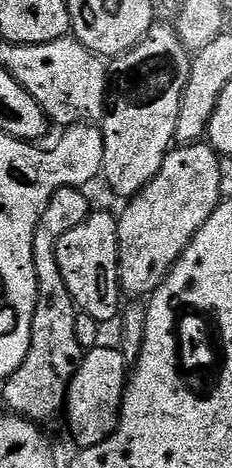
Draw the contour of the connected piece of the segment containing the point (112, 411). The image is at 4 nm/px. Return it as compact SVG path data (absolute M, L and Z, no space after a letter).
M118 347L91 349L83 356L66 391L64 410L70 437L78 444L79 450L96 447L112 436L118 425L118 411L122 407L127 380L128 364Z

